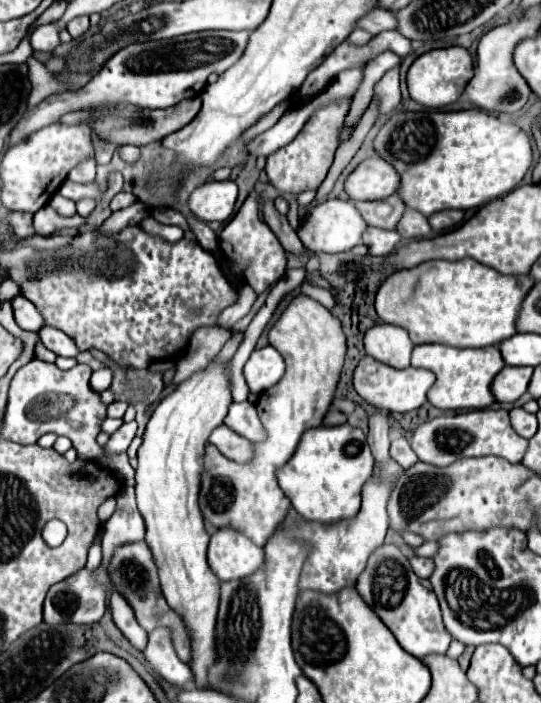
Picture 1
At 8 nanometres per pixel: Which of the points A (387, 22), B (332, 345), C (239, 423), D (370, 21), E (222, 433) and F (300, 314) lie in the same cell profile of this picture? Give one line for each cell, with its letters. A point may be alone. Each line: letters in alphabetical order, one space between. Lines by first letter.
A D
B F
C
E

